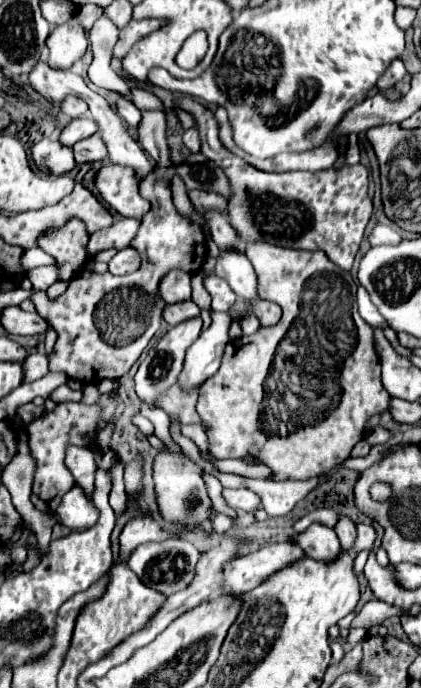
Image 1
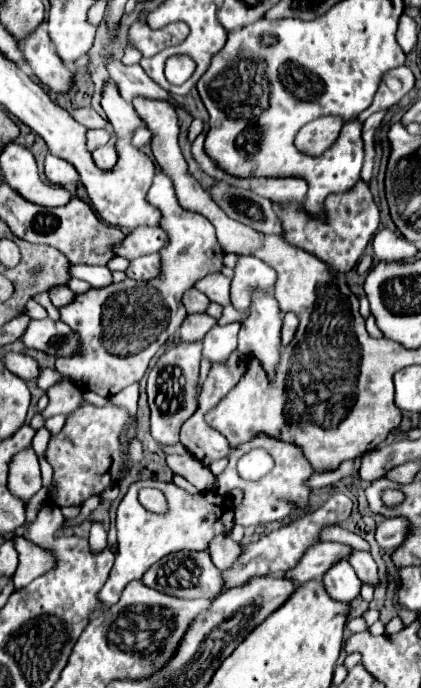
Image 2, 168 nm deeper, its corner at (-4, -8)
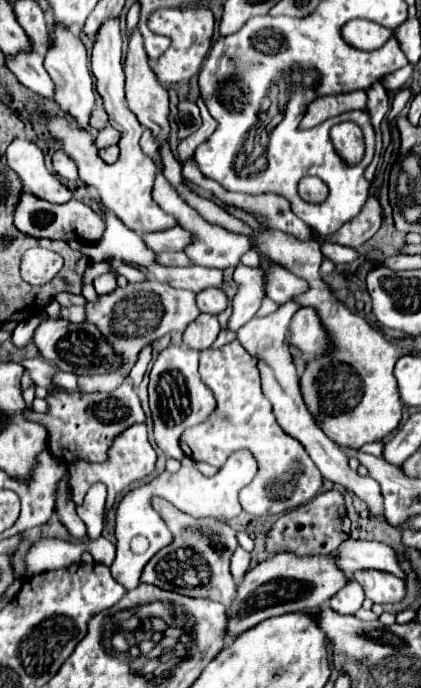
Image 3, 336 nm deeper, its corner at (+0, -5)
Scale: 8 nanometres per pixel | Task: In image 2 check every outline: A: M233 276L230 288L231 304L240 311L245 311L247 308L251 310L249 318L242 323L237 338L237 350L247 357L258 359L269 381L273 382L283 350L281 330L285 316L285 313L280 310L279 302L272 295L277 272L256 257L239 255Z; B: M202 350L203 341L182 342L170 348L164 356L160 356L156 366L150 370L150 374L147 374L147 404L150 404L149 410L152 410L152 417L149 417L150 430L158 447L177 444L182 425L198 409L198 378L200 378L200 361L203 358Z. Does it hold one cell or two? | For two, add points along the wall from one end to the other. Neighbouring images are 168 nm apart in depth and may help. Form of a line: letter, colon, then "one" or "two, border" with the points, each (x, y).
A: two, border (271, 294), (258, 290), (252, 296), (249, 307)
B: one

